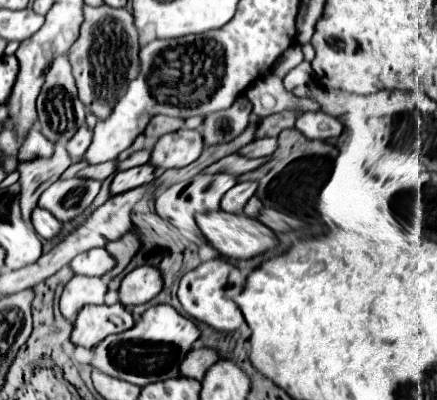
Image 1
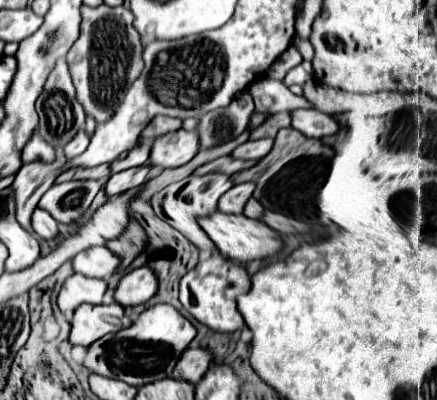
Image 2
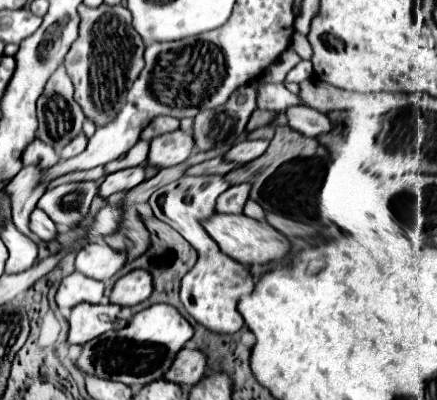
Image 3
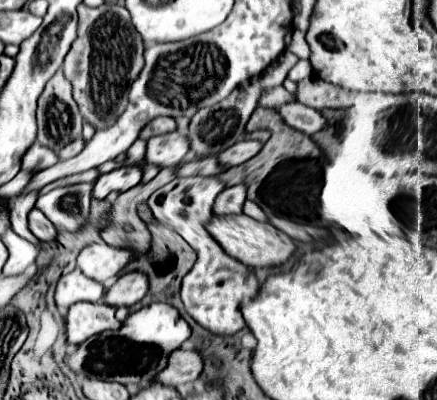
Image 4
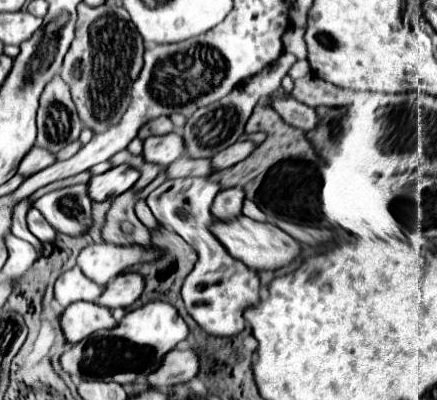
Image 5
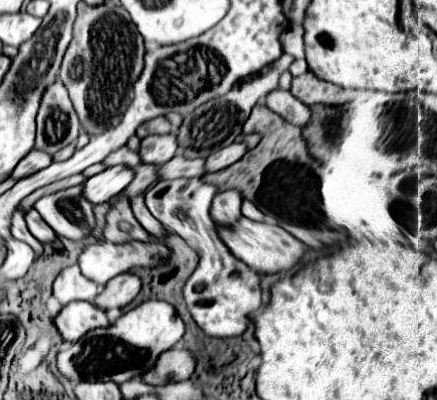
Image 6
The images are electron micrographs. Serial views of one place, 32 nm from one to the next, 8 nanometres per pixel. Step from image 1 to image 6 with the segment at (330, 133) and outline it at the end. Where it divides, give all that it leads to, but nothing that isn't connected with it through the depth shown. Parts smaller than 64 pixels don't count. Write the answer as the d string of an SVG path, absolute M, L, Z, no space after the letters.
M274 90L266 96L266 106L270 110L274 110L276 114L280 114L286 122L296 124L300 128L306 128L312 122L312 112L306 104L302 104L300 100L296 100L290 92L286 90Z

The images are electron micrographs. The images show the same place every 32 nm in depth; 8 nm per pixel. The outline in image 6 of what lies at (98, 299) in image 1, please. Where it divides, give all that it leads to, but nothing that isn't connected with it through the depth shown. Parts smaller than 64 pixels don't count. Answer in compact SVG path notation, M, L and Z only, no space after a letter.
M74 264L66 270L62 270L58 274L58 278L54 280L54 298L66 306L70 302L76 302L76 300L86 300L86 302L94 302L96 296L98 296L100 288L88 280L80 268Z

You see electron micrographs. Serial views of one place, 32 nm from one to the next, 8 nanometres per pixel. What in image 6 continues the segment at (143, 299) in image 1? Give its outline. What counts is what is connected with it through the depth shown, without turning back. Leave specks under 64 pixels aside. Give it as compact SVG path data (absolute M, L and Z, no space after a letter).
M120 274L112 278L104 290L96 296L96 306L110 310L110 308L124 308L128 306L140 292L140 278L136 274Z

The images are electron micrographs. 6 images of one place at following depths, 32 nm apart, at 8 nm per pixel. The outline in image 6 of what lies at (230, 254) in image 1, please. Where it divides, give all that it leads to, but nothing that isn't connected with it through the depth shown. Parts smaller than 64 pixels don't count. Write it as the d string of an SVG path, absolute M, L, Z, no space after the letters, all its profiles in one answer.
M244 216L230 226L216 226L216 232L236 258L242 260L248 268L252 268L258 274L274 274L280 270L288 270L302 258L306 250L306 246L300 240L296 240L292 234L288 234L280 226L266 224L266 222L254 222Z

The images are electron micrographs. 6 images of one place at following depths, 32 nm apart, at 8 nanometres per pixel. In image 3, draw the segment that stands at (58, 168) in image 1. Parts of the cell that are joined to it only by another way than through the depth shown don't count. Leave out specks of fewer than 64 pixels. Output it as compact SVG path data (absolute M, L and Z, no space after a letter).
M24 166L4 188L12 196L12 219L15 226L30 238L34 238L32 230L28 228L30 214L50 184L50 182L42 182L46 170L48 168L40 168L40 166Z

